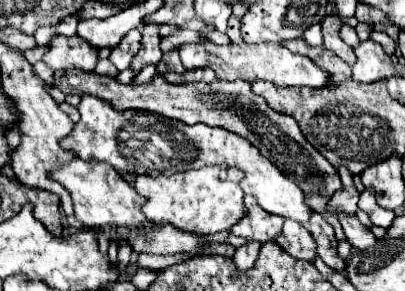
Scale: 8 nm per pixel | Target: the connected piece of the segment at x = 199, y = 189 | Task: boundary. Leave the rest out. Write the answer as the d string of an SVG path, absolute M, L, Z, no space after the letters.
M204 166L200 170L188 170L182 174L166 176L136 176L134 188L148 200L148 220L152 222L168 222L178 230L196 230L198 234L216 234L228 232L240 218L246 214L244 192L240 188L240 180L244 174L230 168L222 172L218 166Z

